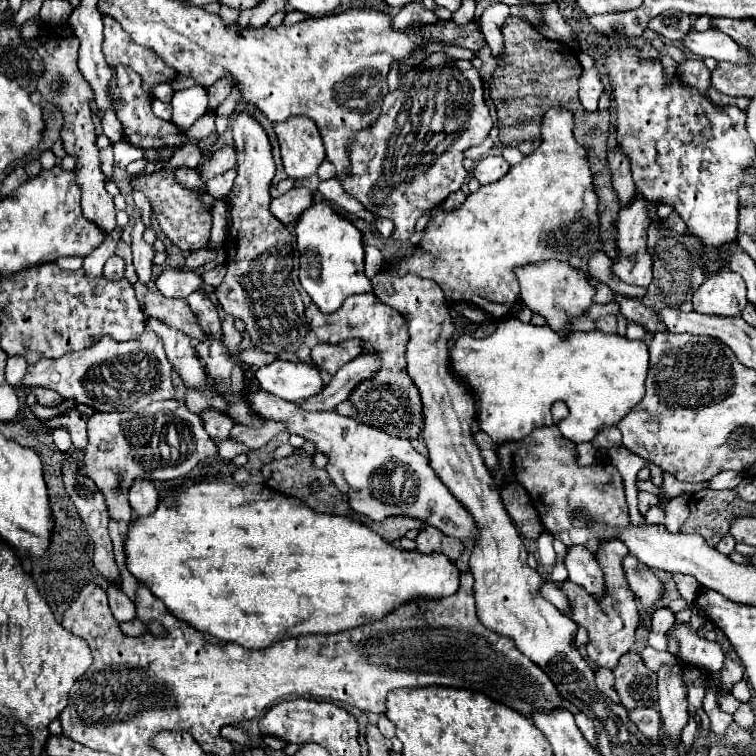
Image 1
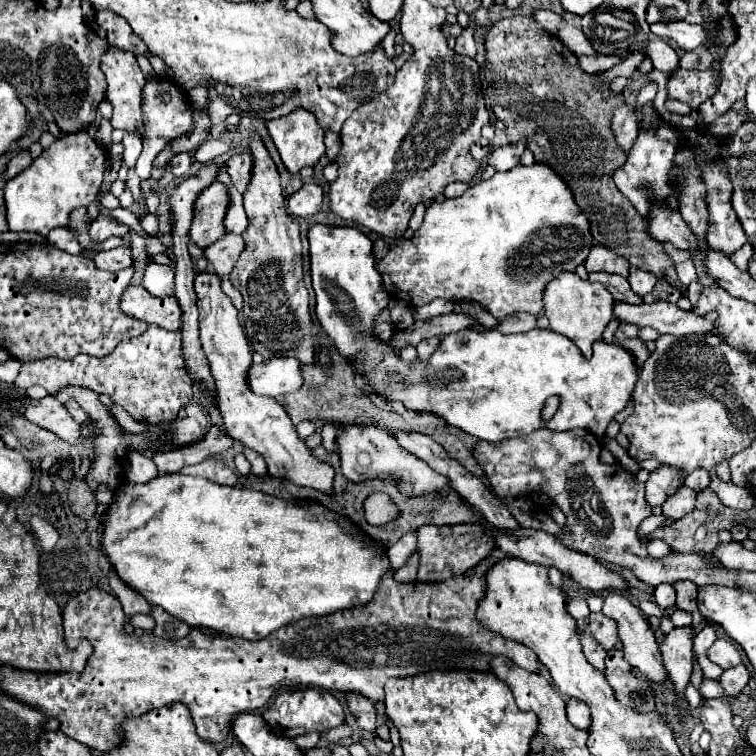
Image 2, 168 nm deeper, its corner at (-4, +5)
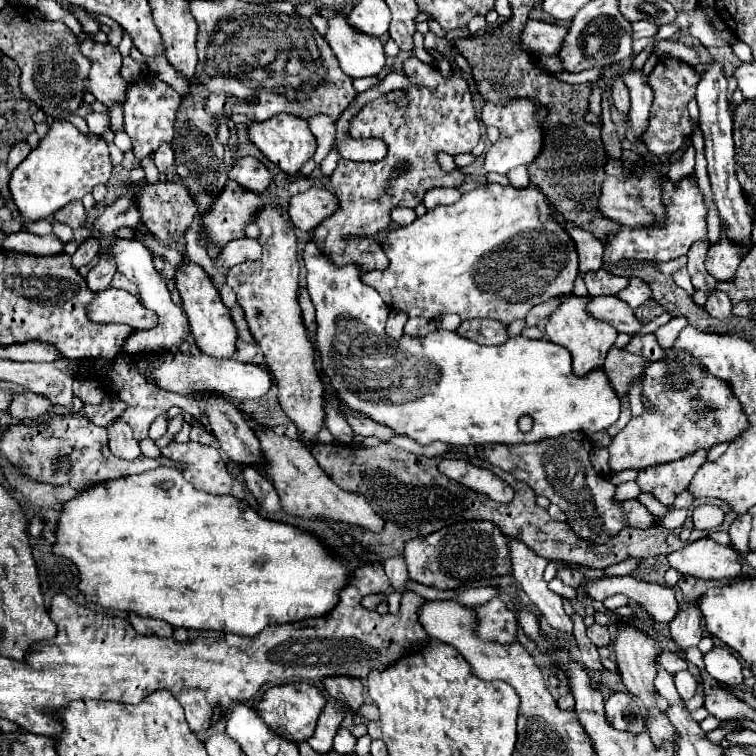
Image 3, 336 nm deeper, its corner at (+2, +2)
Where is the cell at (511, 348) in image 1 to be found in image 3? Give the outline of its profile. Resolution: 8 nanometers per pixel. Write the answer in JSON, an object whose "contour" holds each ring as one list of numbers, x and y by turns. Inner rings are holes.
{"contour":[[309,241,305,251,303,251,303,259,305,259,305,267,307,267,307,291,309,297,315,305,315,313,317,313,317,351,321,353,321,367,325,377,333,383,333,389,337,391,337,397,347,403,351,409,357,409,361,413,365,413,369,419,383,423,387,427,391,427,395,433,401,435,409,435,411,439,415,439,421,445,429,445,433,441,443,441,447,445,489,445,489,443,505,443,505,445,513,445,513,443,535,443,541,439,549,439,549,437,559,437,563,433,571,433,571,431,581,431,581,433,597,433,597,431,605,431,609,425,613,425,619,419,619,397,611,385,611,379,607,377,605,369,591,369,591,373,577,377,571,369,571,355,567,353,567,349,563,349,563,345,555,345,547,339,529,339,529,337,513,337,507,339,503,345,477,345,469,339,463,339,459,335,455,335,453,331,433,331,427,337,407,337,403,335,401,339,393,341,391,337,385,335,385,321,389,317,389,307,383,303,381,295,365,285,361,281,361,267,355,263,343,265,343,267,335,267,335,263,323,255,323,251,319,251,319,247],[529,413,533,417,533,429,523,433,517,427,517,421,521,415]]}

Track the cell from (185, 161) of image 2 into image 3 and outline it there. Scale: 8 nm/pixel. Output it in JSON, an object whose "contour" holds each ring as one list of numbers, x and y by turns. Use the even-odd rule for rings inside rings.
{"contour":[[169,143,159,145,159,149,153,155,153,161,155,161,159,173,169,173,171,167,173,167,173,163,175,163,175,153,173,153,171,145]]}

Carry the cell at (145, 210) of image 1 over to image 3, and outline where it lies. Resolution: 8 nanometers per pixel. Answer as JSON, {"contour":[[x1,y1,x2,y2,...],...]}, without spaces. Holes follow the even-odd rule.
{"contour":[[143,77,139,81,129,83,127,101,123,105,125,115,125,131,133,143,133,155,137,161,153,155,161,143,171,143,175,133,175,117,181,105,181,95,157,77]]}

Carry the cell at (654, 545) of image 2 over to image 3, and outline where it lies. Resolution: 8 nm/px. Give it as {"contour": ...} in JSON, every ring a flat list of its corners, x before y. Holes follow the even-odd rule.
{"contour":[[699,539,679,551,667,555,669,565,699,579,727,579,741,575,741,557,729,545,719,545,713,539]]}

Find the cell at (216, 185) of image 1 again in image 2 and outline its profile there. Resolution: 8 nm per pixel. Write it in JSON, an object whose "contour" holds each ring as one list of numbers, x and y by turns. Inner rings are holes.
{"contour":[[237,152,227,160,227,172,231,176,233,186,239,192,247,190,247,184,249,184,249,178,251,178,251,168,253,168,251,152]]}

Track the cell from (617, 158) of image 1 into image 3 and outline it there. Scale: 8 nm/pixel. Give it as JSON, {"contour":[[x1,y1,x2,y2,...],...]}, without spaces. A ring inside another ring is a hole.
{"contour":[[621,79,611,81,611,97,613,97,613,105,617,107,617,111,627,115,627,109,629,109,629,91,627,91,627,87,625,87,625,83]]}

